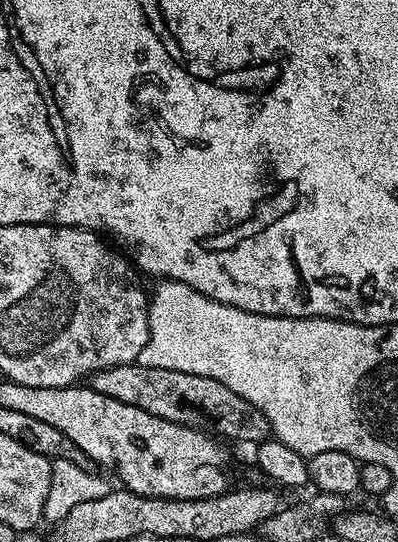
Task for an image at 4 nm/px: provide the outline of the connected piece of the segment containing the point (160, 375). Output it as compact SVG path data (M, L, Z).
M137 362L121 364L99 370L88 378L88 386L107 395L108 398L118 399L129 403L141 410L149 411L153 415L177 422L180 425L203 427L207 421L239 420L239 429L233 435L243 441L260 443L268 440L271 435L269 420L253 404L247 403L235 395L229 387L219 383L210 376L193 375L185 371L172 371L171 368L147 367Z

